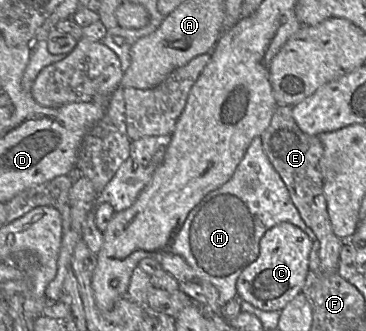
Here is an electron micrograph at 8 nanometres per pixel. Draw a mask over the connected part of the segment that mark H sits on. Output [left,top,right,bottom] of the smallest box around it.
[168,137,317,310]

